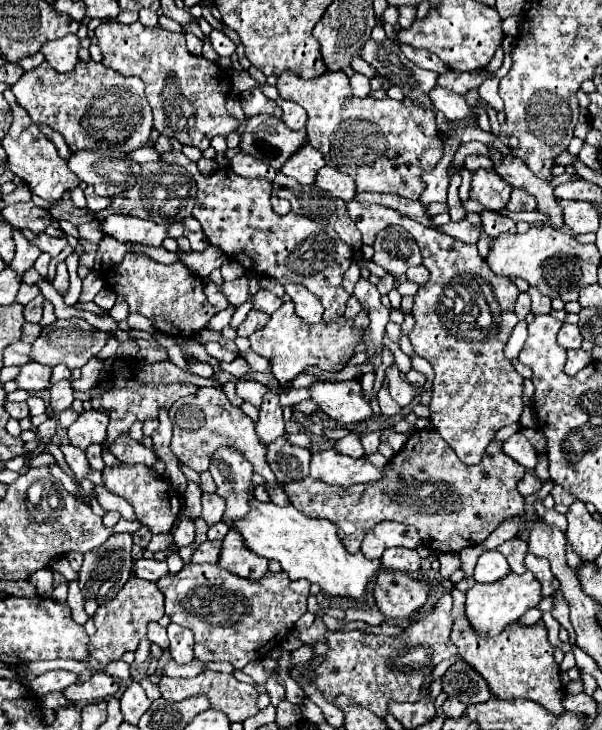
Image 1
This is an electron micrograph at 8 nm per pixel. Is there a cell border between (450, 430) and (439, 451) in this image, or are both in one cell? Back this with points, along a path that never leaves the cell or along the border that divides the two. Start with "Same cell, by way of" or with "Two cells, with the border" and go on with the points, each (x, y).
Two cells, with the border (432, 426), (454, 450), (458, 459), (469, 466), (478, 465), (482, 461), (486, 449), (492, 441)

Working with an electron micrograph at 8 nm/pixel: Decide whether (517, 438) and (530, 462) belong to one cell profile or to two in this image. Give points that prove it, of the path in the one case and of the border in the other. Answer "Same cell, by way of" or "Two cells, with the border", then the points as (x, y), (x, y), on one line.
Same cell, by way of (516, 450)

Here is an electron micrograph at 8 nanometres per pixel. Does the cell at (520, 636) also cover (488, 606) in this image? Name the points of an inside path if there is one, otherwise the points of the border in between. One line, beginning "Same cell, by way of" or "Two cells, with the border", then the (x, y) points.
Two cells, with the border (466, 614), (473, 630), (476, 630), (479, 634), (489, 636), (499, 635), (504, 630), (504, 627), (507, 627), (510, 623), (518, 622)

